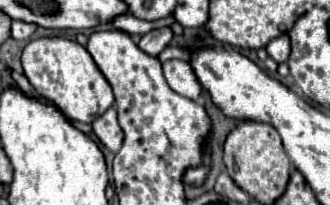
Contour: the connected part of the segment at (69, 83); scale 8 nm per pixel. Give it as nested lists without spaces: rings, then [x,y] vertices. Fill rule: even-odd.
[[[64,37],[34,39],[22,53],[22,67],[36,93],[42,99],[54,103],[74,121],[92,123],[114,105],[110,83],[104,79],[104,75],[100,75],[100,69],[96,67],[92,55],[88,55],[86,47],[78,45],[76,41]]]

